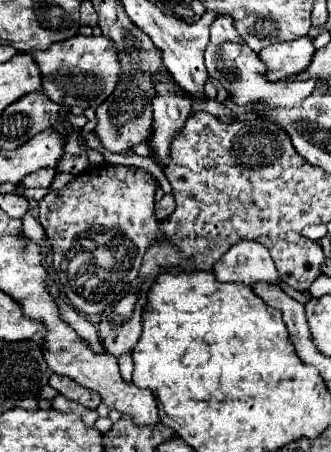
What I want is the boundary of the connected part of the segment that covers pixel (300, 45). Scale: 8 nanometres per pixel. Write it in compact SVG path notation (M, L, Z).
M303 37L291 43L275 43L271 47L265 47L257 55L267 67L265 77L269 81L279 81L307 69L313 53L315 53L313 41L309 37Z

